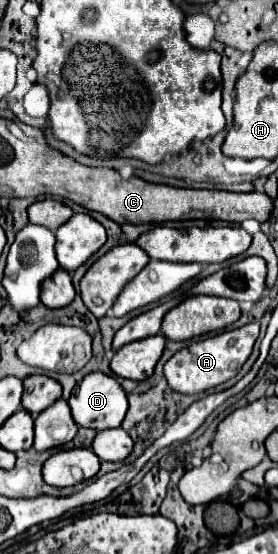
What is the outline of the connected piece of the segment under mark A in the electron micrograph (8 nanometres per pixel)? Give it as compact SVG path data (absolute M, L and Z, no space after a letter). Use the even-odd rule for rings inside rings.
M248 323L244 327L238 327L184 347L174 357L170 357L168 363L164 365L164 377L170 389L182 395L196 395L232 379L242 369L244 361L250 357L252 347L258 339L258 331L260 331L260 323Z

